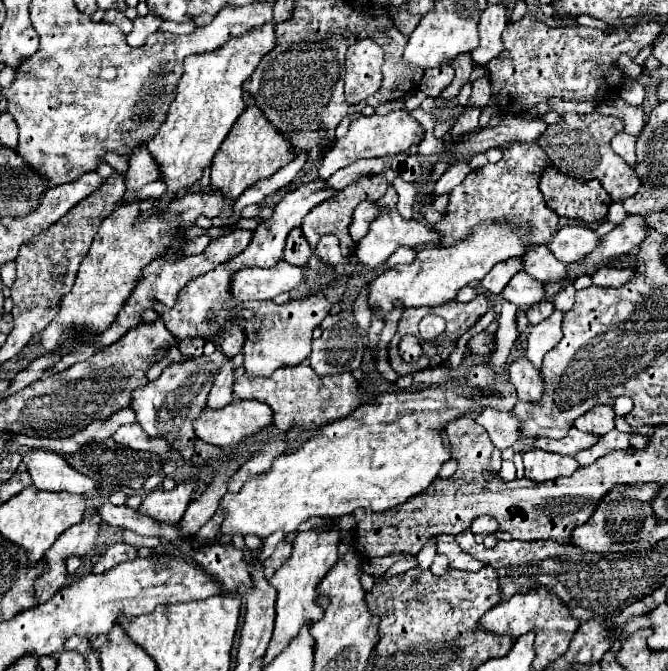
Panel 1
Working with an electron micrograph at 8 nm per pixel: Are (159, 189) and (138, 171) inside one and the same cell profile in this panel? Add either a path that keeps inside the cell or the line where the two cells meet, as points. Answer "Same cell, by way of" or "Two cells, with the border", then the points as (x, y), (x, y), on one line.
Two cells, with the border (137, 200), (137, 191), (139, 191), (144, 185), (159, 180)

